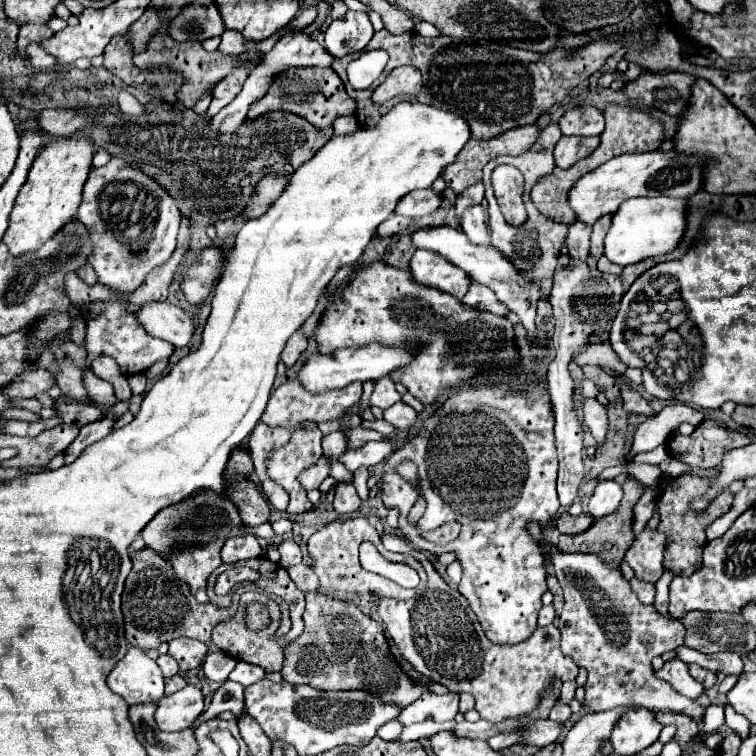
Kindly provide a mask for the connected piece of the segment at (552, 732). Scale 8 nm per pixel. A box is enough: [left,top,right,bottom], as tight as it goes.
[523,719,563,747]

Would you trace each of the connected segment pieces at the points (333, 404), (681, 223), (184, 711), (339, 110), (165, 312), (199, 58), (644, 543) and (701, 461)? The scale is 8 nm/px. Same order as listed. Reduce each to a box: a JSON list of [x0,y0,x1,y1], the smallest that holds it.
[[261,381,363,425],[605,197,689,267],[155,685,203,731],[249,67,357,127],[135,301,195,347],[133,33,239,107],[625,529,667,583],[667,421,749,469]]

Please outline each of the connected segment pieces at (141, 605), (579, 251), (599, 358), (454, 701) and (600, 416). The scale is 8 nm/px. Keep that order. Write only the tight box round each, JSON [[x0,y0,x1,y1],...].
[[123,547,242,651],[567,221,591,261],[574,343,627,373],[399,693,459,727],[583,399,607,447]]

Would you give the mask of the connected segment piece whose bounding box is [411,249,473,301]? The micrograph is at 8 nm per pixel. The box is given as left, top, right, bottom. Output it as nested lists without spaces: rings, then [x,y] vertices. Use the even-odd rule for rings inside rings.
[[[427,249],[415,251],[411,259],[411,275],[417,283],[445,291],[457,297],[459,301],[463,299],[469,285],[473,283],[471,277],[463,269],[455,267],[453,263],[447,263],[443,255],[437,255]]]

